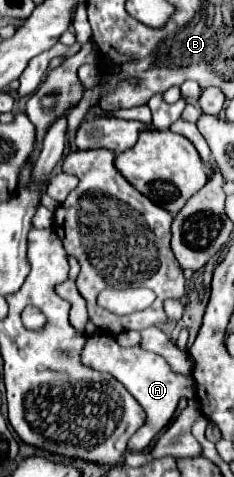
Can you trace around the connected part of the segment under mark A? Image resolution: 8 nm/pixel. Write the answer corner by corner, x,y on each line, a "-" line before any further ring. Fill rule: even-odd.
99,334
87,336
87,342
81,350
81,362
85,366
91,366
93,370
111,374
143,406
147,420
145,420
143,428
139,428
129,440
129,450
133,450
133,452
147,448
151,444
151,440
169,424
169,420
173,418
175,408
183,396
187,396
187,398
195,396
195,380
191,376
173,372
163,356
151,354
151,352
141,352
141,348
137,348
137,346
123,348
117,344
115,338
109,338
109,336
99,336

